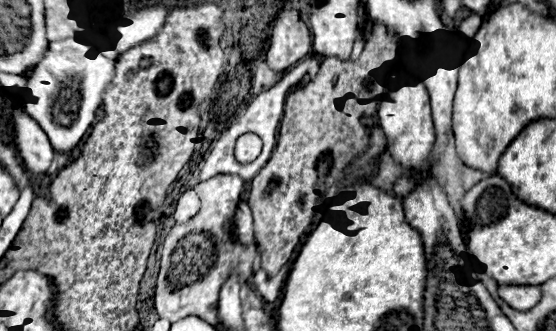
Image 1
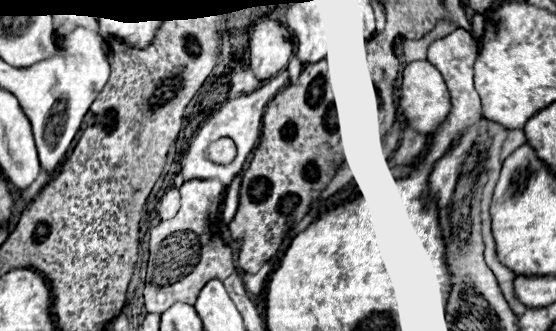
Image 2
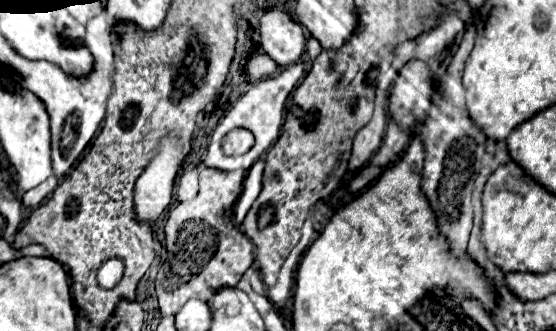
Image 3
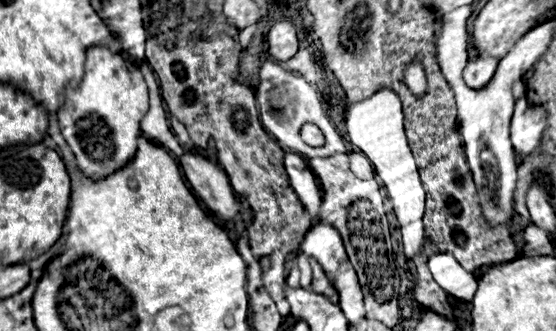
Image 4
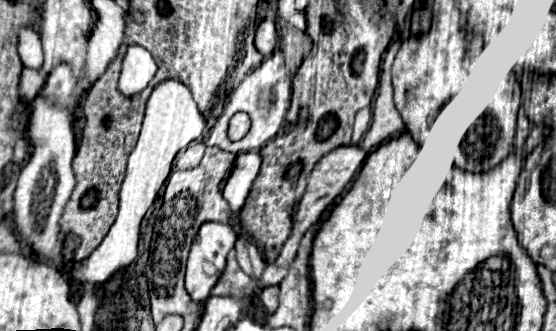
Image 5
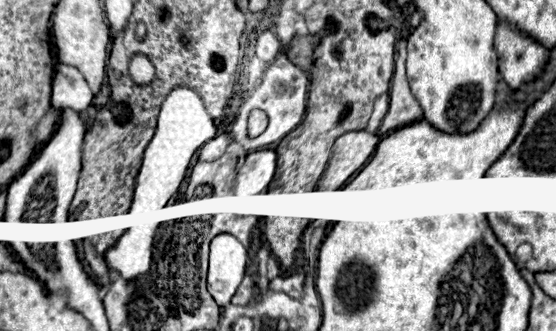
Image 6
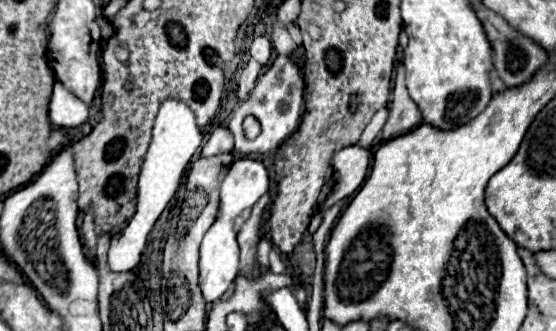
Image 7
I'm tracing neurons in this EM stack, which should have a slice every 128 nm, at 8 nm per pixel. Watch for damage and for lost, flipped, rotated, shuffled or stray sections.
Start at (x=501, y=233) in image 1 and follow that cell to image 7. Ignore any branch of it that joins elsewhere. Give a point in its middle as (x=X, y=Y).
(x=552, y=193)

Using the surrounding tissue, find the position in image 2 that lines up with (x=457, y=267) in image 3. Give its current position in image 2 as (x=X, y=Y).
(x=471, y=262)

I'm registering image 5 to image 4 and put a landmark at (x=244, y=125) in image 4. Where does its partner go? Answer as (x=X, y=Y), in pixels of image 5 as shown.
(x=295, y=126)

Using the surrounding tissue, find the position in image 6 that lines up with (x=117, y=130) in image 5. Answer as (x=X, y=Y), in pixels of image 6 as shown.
(x=133, y=123)

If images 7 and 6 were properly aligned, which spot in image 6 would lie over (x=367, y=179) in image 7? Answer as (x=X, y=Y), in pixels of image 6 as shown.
(x=364, y=163)

